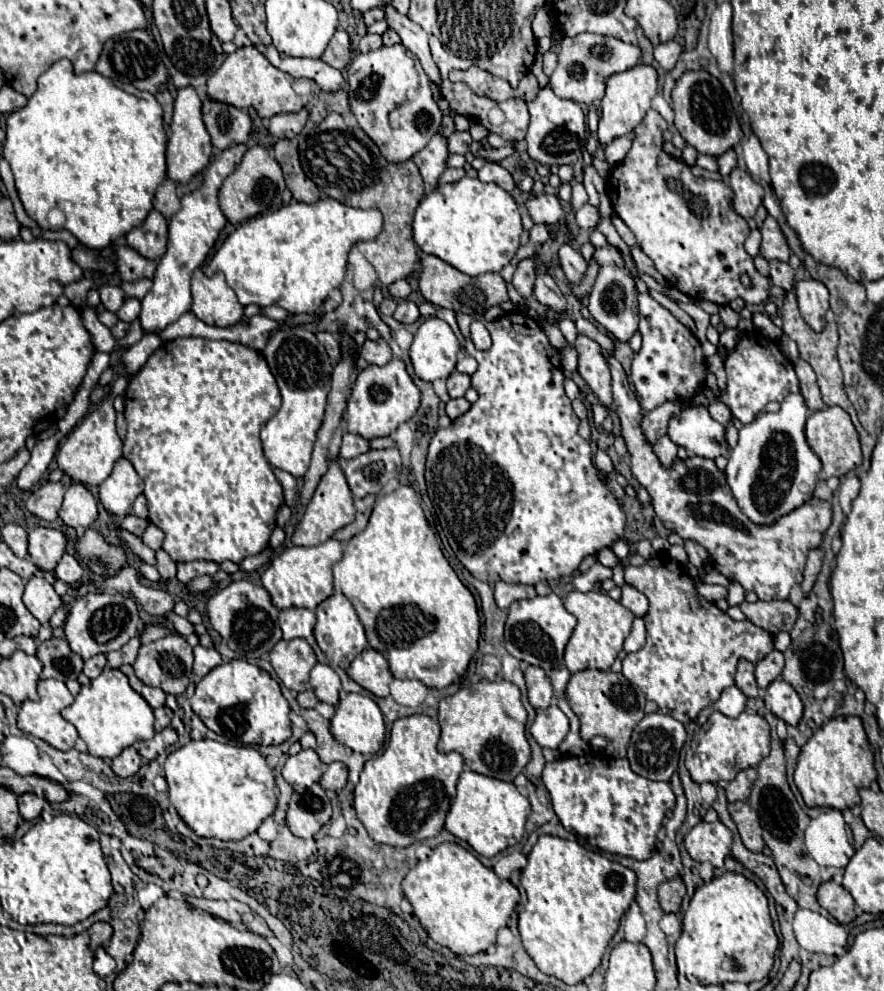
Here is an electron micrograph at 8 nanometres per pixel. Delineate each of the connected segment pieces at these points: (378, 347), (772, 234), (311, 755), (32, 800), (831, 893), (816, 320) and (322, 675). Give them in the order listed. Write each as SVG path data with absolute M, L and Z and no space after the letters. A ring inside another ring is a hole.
M379 338L375 342L365 340L365 344L361 348L361 356L367 360L367 364L383 366L383 364L387 364L391 360L391 348L383 338Z
M767 216L767 218L763 220L763 224L761 224L759 230L761 230L761 236L763 236L759 254L761 254L765 260L773 260L773 258L775 258L775 260L787 262L791 250L789 250L787 242L785 242L785 238L783 238L783 234L781 234L781 228L779 228L779 224L775 222L775 218Z
M301 750L297 756L287 758L281 774L299 793L303 793L311 784L319 782L323 764L315 750Z
M21 794L19 796L19 812L25 820L37 820L41 816L45 800L35 794Z
M823 882L817 892L821 908L825 908L839 924L849 924L855 920L855 902L851 894L835 882Z
M807 278L807 280L799 280L795 290L803 320L809 324L813 332L821 332L825 328L825 314L829 310L829 292L825 284Z
M317 664L313 670L311 670L311 686L313 686L313 692L315 696L321 700L321 702L327 702L327 704L337 704L339 702L339 690L341 690L341 680L339 676L335 674L335 670L327 664Z

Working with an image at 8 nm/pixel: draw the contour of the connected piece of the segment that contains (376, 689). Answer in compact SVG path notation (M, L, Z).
M365 648L347 668L347 676L375 696L389 696L389 684L393 676L387 660L373 648Z

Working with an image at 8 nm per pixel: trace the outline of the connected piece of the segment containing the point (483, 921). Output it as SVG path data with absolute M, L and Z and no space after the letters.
M455 842L439 844L427 860L411 868L403 880L403 892L425 932L459 956L471 956L495 944L499 928L507 924L519 902L519 890L509 880L499 878Z

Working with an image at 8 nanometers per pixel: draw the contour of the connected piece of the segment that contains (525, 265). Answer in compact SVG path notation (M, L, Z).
M531 258L519 262L513 280L511 280L513 288L523 296L523 298L531 298L533 296L533 284L535 284L535 268Z

